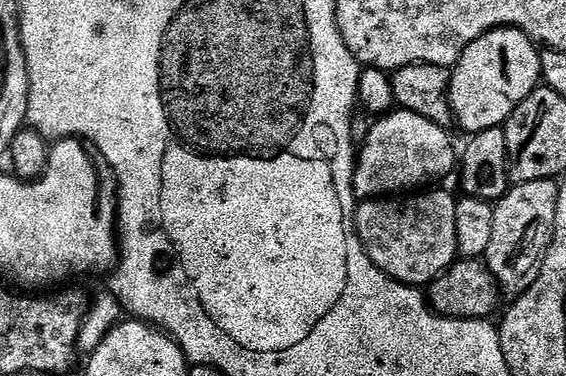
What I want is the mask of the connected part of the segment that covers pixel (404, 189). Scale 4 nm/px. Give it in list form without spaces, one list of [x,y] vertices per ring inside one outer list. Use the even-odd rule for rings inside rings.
[[[394,110],[385,113],[381,119],[365,135],[365,144],[360,144],[355,155],[353,169],[353,194],[358,200],[375,199],[378,197],[393,197],[398,193],[413,193],[418,189],[428,188],[436,179],[444,175],[454,174],[455,164],[458,162],[458,152],[453,152],[453,143],[449,135],[437,124],[437,121],[417,115],[413,111]]]

